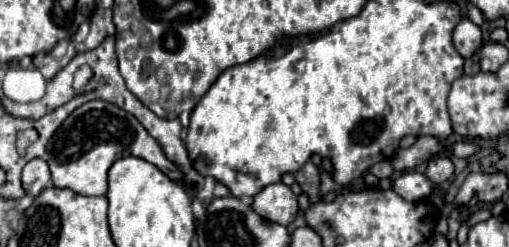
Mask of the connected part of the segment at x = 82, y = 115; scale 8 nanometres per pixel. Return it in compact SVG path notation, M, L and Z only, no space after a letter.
M92 100L76 108L48 142L48 166L52 184L56 188L70 188L82 196L104 196L108 192L108 170L118 158L138 156L162 170L170 180L180 182L182 174L176 164L164 158L160 144L146 132L146 128L126 110L104 102Z

